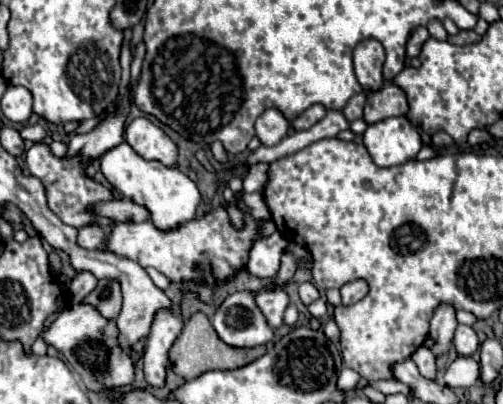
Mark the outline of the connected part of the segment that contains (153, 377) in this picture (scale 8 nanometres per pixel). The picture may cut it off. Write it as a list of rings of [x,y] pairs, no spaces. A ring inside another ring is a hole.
[[[176,308],[174,312],[160,310],[154,318],[152,332],[148,336],[148,346],[142,356],[144,360],[144,378],[146,384],[152,388],[162,388],[166,382],[166,368],[168,368],[168,354],[182,332],[182,316]]]

